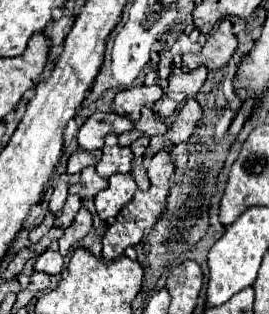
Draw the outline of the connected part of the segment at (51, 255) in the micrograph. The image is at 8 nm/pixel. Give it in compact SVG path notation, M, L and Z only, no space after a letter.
M48 248L46 252L42 252L42 254L38 256L38 260L36 260L36 264L34 264L34 270L46 272L46 274L60 274L62 264L64 264L62 254L60 254L58 250Z

